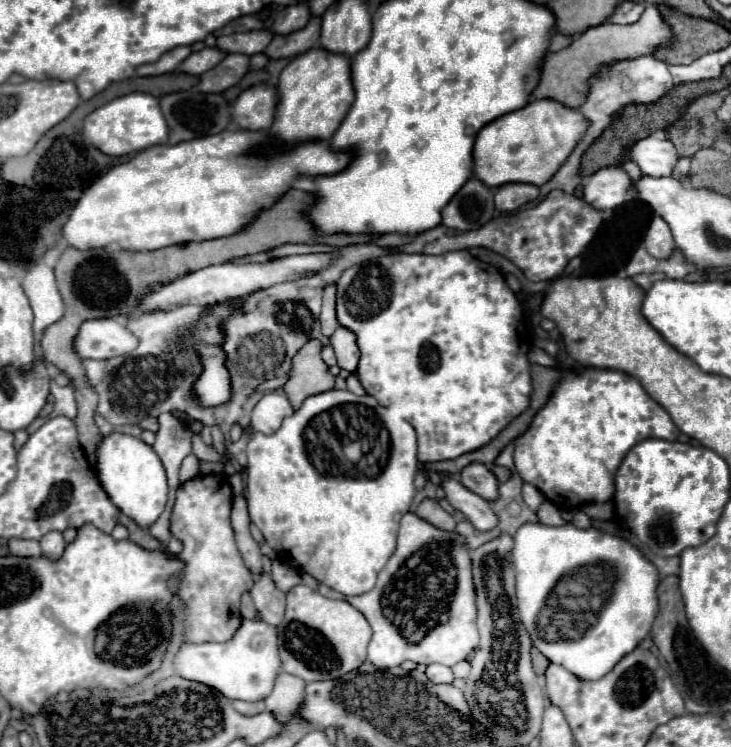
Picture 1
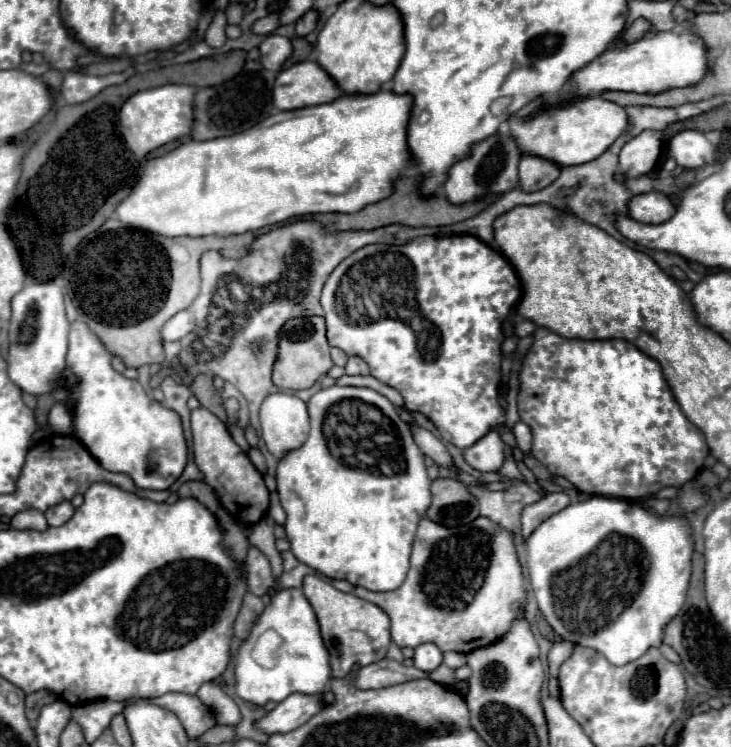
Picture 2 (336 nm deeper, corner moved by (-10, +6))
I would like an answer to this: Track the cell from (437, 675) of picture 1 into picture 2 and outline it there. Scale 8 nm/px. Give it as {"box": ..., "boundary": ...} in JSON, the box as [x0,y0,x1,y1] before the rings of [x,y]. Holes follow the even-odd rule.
{"box":[413,643,443,671],"boundary":[[[423,643],[419,647],[415,647],[415,655],[413,655],[415,667],[423,669],[423,671],[433,671],[441,665],[443,661],[443,653],[439,651],[437,645],[433,643]]]}

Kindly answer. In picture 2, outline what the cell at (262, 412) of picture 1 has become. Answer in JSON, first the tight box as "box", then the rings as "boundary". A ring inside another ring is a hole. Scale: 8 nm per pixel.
{"box":[261,393,309,459],"boundary":[[[273,393],[261,405],[263,441],[269,453],[283,459],[291,449],[307,441],[309,415],[307,405],[291,393]]]}

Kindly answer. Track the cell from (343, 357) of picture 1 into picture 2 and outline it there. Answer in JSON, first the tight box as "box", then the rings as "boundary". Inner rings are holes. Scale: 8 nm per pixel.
{"box":[345,357,369,375],"boundary":[[[349,357],[347,365],[345,365],[345,373],[347,375],[369,375],[369,365],[361,359],[361,357]]]}

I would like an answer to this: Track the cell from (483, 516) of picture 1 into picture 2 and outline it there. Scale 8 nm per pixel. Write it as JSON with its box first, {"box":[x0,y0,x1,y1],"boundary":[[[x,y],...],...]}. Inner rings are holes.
{"box":[409,423,455,471],"boundary":[[[411,423],[409,429],[411,429],[413,437],[415,437],[415,443],[419,445],[419,449],[421,449],[425,455],[429,455],[437,465],[449,467],[451,471],[455,471],[449,451],[445,449],[445,445],[443,445],[431,431],[427,431],[427,429],[423,429],[423,427],[415,425],[415,423]]]}

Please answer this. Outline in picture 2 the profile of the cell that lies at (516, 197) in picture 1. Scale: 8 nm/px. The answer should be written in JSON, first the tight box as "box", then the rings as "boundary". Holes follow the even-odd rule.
{"box":[519,155,561,191],"boundary":[[[523,155],[519,163],[519,183],[525,191],[539,191],[561,173],[561,167],[549,159],[537,155]]]}

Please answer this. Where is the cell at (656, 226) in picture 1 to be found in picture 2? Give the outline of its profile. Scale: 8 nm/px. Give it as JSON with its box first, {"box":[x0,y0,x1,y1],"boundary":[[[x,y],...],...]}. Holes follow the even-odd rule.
{"box":[627,191,675,225],"boundary":[[[661,191],[633,195],[627,203],[627,209],[633,219],[637,219],[641,223],[651,223],[651,225],[659,225],[663,221],[669,221],[675,215],[675,205]]]}

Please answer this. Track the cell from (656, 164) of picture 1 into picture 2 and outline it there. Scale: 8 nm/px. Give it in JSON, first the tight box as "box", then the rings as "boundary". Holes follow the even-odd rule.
{"box":[669,129,715,169],"boundary":[[[695,129],[677,133],[669,141],[669,153],[683,169],[699,169],[715,161],[715,147],[705,137],[705,133]]]}

